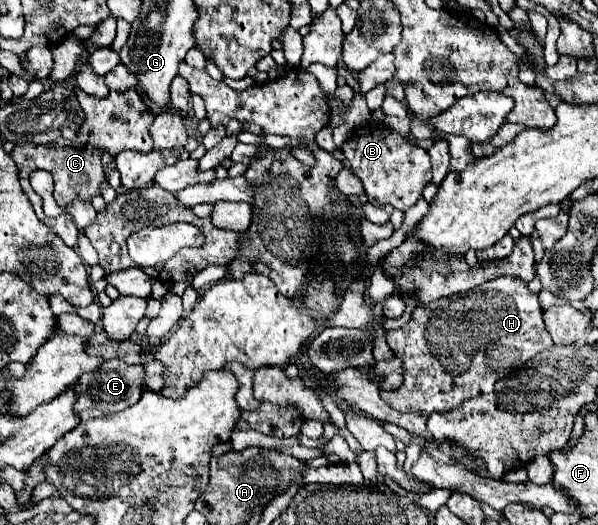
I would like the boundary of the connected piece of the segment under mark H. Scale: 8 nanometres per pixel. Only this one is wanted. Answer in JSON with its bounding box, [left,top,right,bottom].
[382,277,552,413]

